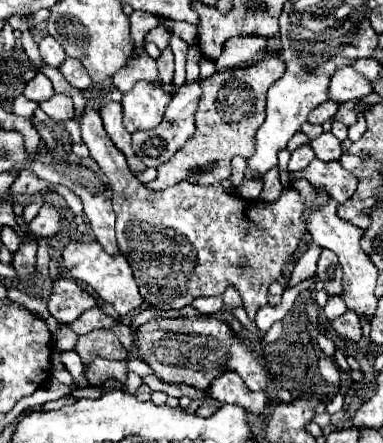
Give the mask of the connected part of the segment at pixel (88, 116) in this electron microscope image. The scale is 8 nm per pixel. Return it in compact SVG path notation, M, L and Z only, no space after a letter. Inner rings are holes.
M89 104L85 108L85 114L79 126L81 126L83 142L91 152L91 158L101 166L101 170L109 178L109 184L113 190L113 198L111 198L113 210L117 214L117 226L115 226L117 244L133 270L141 296L159 310L179 310L191 304L199 296L223 294L225 288L233 284L243 298L247 316L255 320L257 310L267 304L269 284L273 284L281 276L285 262L295 252L305 232L305 222L301 218L303 206L301 206L301 198L297 198L297 192L289 188L289 190L283 190L279 200L271 204L261 204L257 200L245 200L235 194L229 194L221 184L199 186L199 184L181 180L179 184L169 186L165 190L149 190L131 174L125 154L117 150L117 146L109 140L109 136L103 130L99 112ZM241 260L245 260L247 264L243 274L237 272L237 266Z

